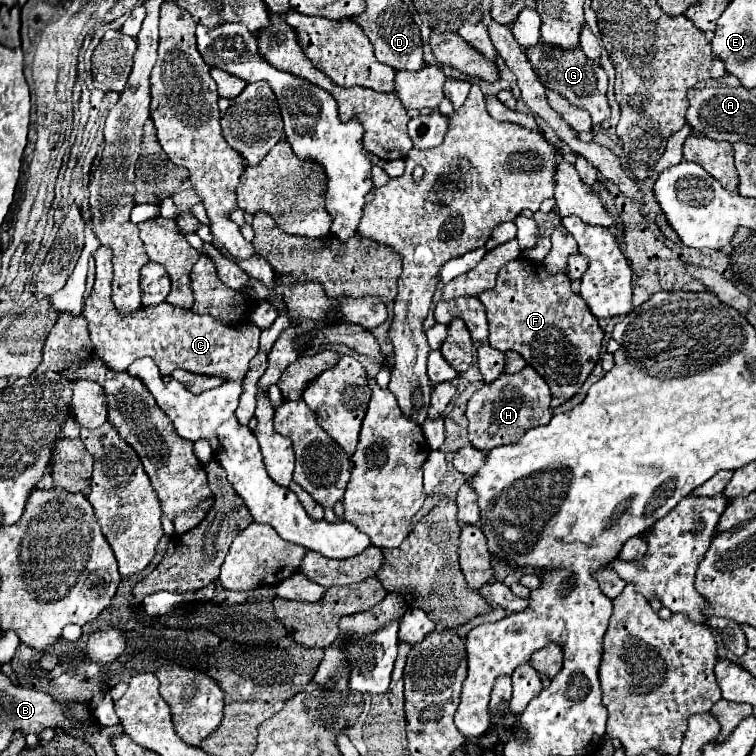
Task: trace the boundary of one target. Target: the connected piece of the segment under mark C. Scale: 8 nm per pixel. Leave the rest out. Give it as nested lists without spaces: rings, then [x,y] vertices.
[[[100,246],[94,252],[94,258],[96,258],[96,282],[90,296],[84,302],[82,314],[88,320],[88,330],[96,356],[100,356],[110,370],[126,372],[136,358],[150,356],[158,364],[162,376],[172,374],[176,368],[182,368],[194,374],[218,376],[226,382],[244,380],[248,372],[248,362],[258,354],[258,336],[260,336],[258,326],[248,324],[240,328],[230,328],[210,316],[200,316],[186,308],[172,306],[168,302],[146,308],[142,306],[140,312],[134,316],[120,316],[110,300],[112,252],[110,248]]]

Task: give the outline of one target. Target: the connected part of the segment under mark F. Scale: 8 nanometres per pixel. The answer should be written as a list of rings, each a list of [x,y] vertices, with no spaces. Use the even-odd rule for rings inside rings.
[[[512,260],[498,272],[496,286],[480,296],[490,324],[490,346],[508,352],[514,350],[548,382],[552,390],[552,408],[570,400],[592,372],[604,330],[590,312],[580,294],[572,288],[568,276],[550,276],[546,268],[532,260]]]

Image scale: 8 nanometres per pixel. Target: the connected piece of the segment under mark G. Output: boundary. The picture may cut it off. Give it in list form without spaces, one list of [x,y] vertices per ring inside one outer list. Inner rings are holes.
[[[540,42],[534,48],[528,48],[526,54],[528,54],[528,60],[530,60],[534,72],[538,72],[538,78],[542,80],[542,84],[548,90],[562,94],[572,106],[586,110],[592,116],[594,128],[598,128],[604,120],[610,118],[610,108],[606,102],[608,76],[606,76],[604,68],[600,64],[588,60],[580,48],[576,48],[574,52],[562,52],[558,48],[546,48],[546,44]]]

